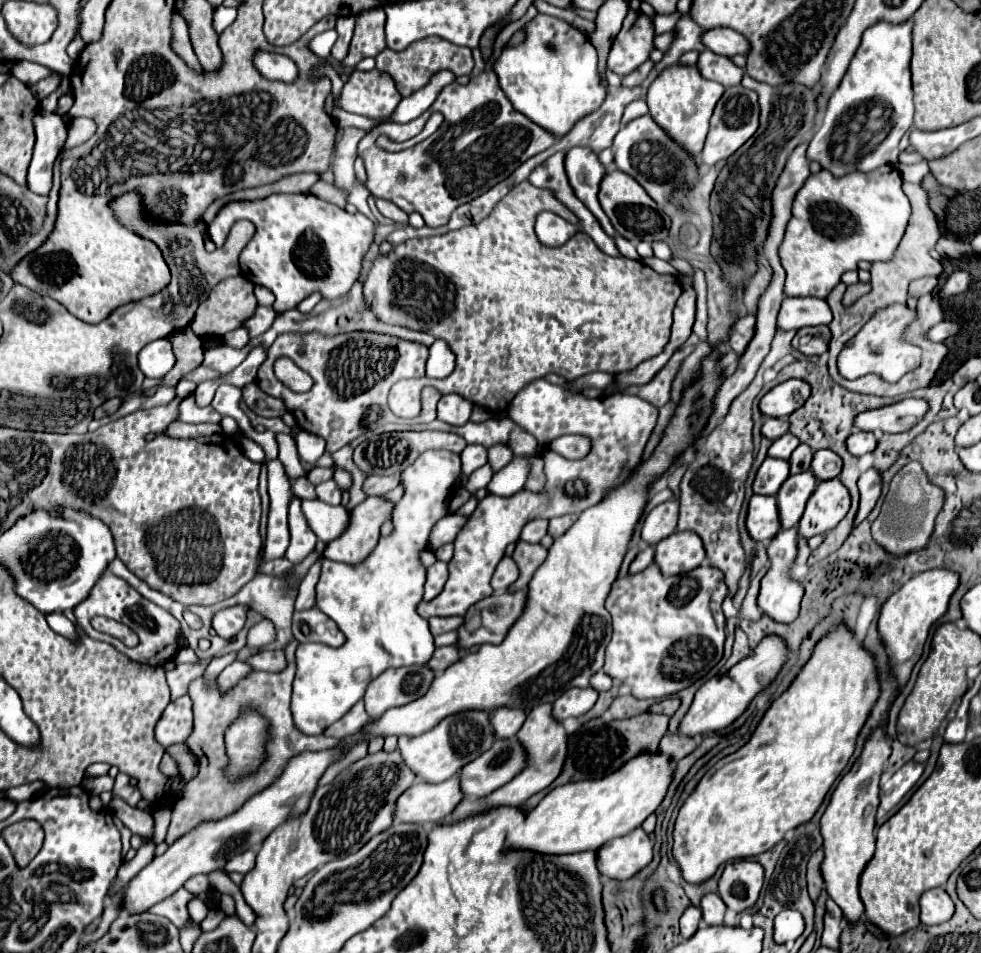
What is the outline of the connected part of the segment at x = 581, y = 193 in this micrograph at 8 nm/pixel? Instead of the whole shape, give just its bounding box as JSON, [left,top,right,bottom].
[566,147,640,259]

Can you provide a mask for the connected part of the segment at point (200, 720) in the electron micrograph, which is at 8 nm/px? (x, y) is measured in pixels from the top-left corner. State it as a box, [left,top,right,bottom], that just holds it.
[166,639,372,845]

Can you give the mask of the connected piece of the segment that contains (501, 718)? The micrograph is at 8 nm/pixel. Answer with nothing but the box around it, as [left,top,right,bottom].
[490,707,526,737]

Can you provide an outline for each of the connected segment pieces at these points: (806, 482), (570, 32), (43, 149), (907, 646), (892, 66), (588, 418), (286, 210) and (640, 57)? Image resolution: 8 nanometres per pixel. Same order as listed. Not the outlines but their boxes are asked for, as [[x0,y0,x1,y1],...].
[[776,471,816,529],[492,13,606,137],[26,111,66,195],[878,569,960,685],[808,21,914,177],[418,275,696,619],[208,193,374,313],[610,11,654,77]]

